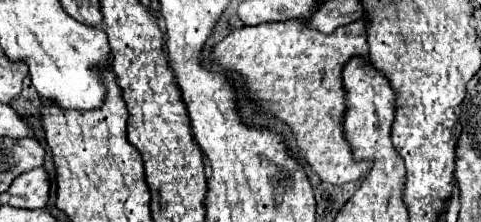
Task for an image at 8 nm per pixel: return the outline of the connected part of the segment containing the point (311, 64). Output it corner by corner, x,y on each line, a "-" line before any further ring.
303,17
285,23
261,23
233,31
233,35
219,41
211,53
213,63
239,71
247,79
249,95
255,97
265,111
291,127
299,151
311,169
321,181
331,185
359,181
373,167
371,161
357,161
353,157
343,135
343,69
353,57
369,59
365,19
343,25
331,35
307,27
307,19

